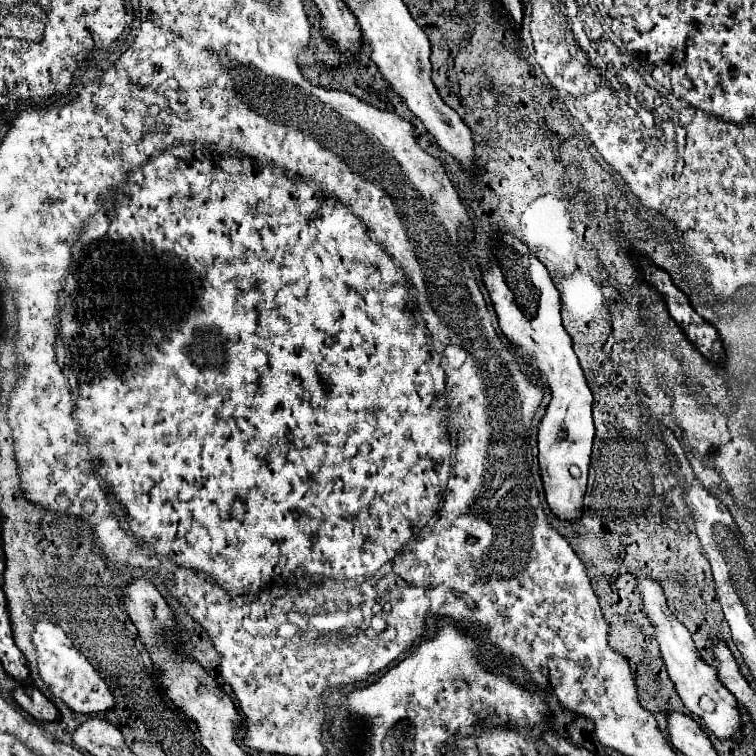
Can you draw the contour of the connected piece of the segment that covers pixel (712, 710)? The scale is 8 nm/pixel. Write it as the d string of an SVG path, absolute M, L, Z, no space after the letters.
M638 576L636 580L638 580L636 588L638 588L640 598L642 598L642 610L646 612L648 620L656 628L656 640L658 640L658 646L660 646L662 660L666 664L668 676L670 676L678 696L682 698L684 706L692 714L696 714L704 722L704 726L710 732L716 734L716 738L722 738L722 740L734 738L734 740L738 740L740 738L740 734L738 734L740 732L740 708L738 708L738 702L720 684L716 670L700 658L696 646L694 646L694 640L692 640L690 632L686 630L686 626L680 620L676 620L674 614L670 612L660 582L650 578L650 576Z

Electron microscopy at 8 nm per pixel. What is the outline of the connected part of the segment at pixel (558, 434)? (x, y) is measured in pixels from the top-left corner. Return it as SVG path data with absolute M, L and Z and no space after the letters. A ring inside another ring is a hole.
M502 230L500 238L494 238L494 242L488 242L488 266L482 268L484 284L488 288L488 294L492 298L494 310L498 314L500 328L504 336L518 348L518 354L528 362L532 374L538 378L538 382L546 388L550 388L550 404L538 424L538 460L540 460L540 474L544 482L544 492L546 492L546 502L550 510L558 518L578 518L582 512L582 500L586 492L586 476L588 476L588 466L590 466L590 454L592 454L592 440L594 440L594 424L592 424L592 392L586 384L584 372L578 364L578 358L572 350L572 338L562 326L560 320L560 294L552 284L552 278L544 264L534 258L526 244L514 238L510 230ZM576 464L582 470L580 478L572 478L568 468Z

